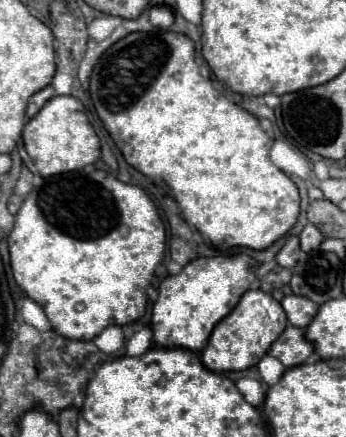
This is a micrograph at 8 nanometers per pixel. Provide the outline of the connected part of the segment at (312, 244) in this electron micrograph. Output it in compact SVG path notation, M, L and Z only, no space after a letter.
M308 223L304 229L302 229L302 233L300 233L300 247L302 247L302 251L312 251L312 249L316 249L320 243L324 241L324 237L322 237L322 233L312 225L312 223Z

